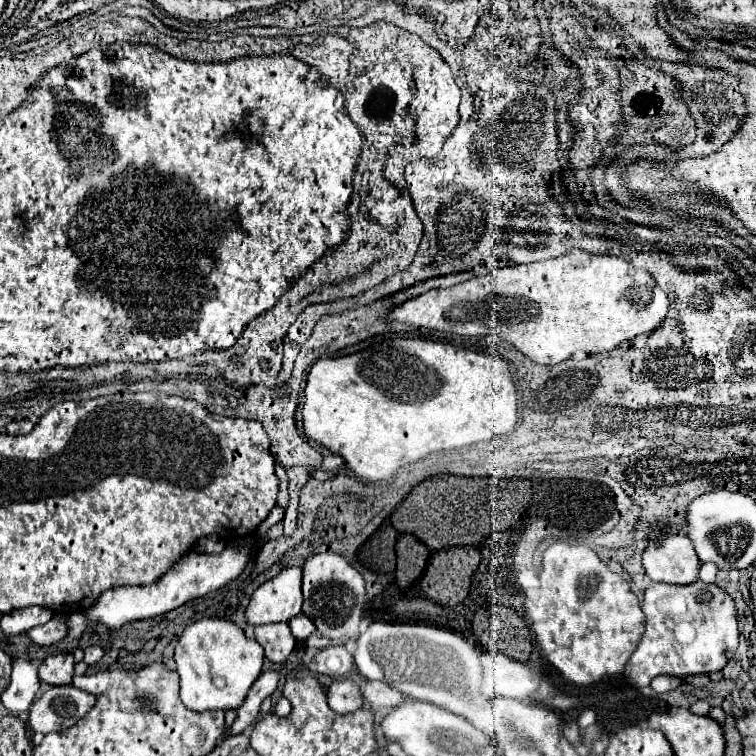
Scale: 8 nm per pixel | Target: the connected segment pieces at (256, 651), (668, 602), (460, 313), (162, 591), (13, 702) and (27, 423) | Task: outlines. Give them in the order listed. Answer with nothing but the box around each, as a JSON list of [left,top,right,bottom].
[[175,619,263,711],[625,581,739,687],[385,249,667,381],[85,537,257,629],[1,659,39,715],[7,419,34,435]]

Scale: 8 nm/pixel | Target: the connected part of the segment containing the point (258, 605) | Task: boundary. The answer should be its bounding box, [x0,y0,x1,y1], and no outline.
[245,567,301,627]

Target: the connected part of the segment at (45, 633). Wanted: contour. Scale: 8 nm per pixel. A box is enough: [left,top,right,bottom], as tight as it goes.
[27,615,69,647]

